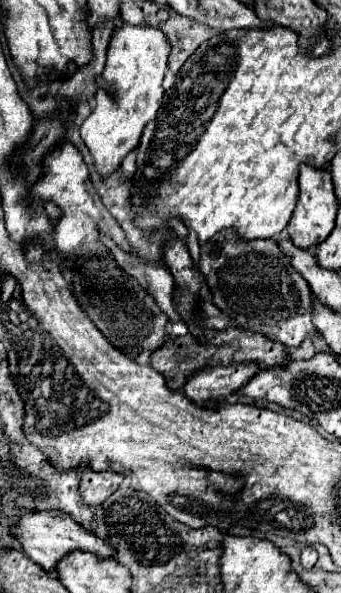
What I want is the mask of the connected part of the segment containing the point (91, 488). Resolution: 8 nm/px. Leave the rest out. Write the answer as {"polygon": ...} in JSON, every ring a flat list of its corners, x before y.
{"polygon":[[84,468,80,476,80,496,86,504,102,504,118,490,122,480,124,476,118,476,118,472,94,472]]}

